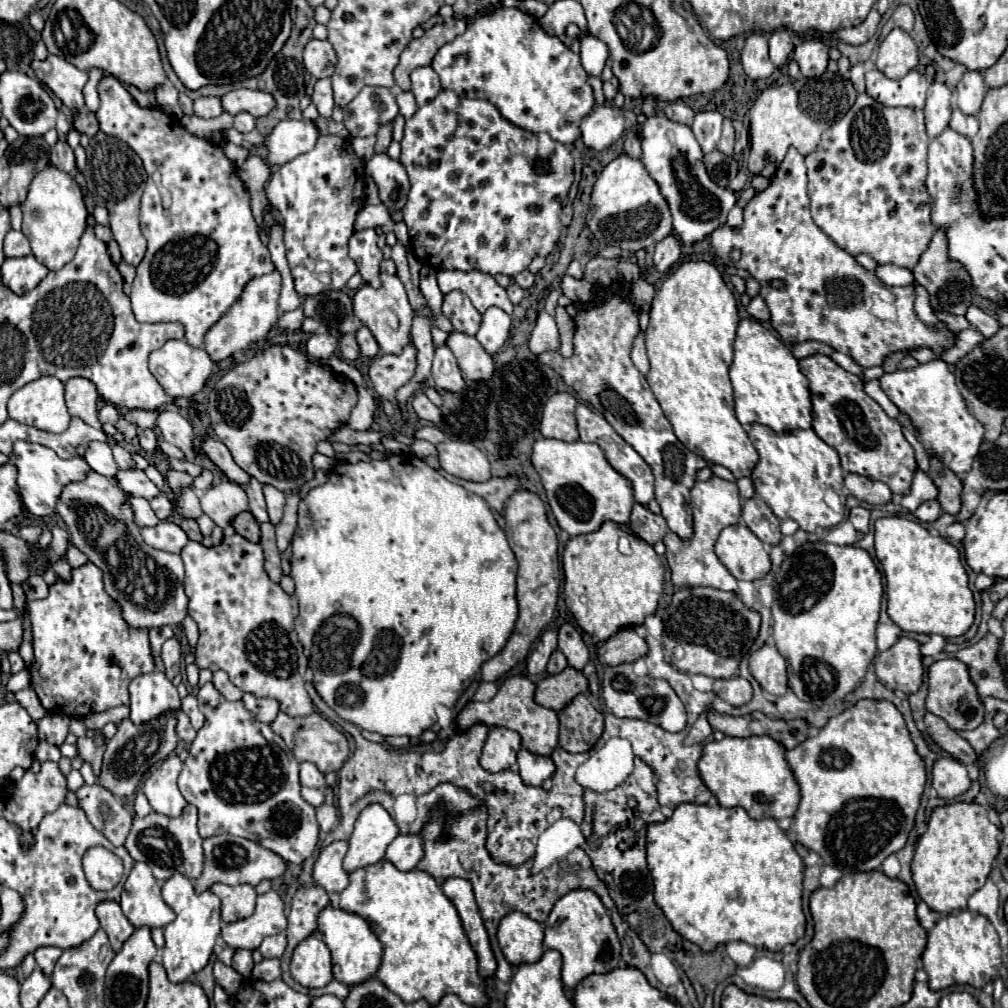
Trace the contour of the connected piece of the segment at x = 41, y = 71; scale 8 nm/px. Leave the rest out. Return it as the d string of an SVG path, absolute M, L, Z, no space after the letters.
M48 55L43 61L32 61L32 68L40 82L43 82L66 107L72 111L84 109L82 87L88 81L88 73L76 69L62 57Z

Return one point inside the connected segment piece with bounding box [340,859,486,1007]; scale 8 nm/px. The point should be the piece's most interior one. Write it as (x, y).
(426, 954)

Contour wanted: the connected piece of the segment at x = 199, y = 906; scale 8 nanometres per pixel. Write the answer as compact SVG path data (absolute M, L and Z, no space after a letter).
M176 873L164 881L162 897L176 913L176 919L164 927L166 945L162 965L168 973L168 979L178 983L186 981L192 973L200 971L208 963L216 939L220 935L220 899L210 891L196 893L192 881L182 873Z

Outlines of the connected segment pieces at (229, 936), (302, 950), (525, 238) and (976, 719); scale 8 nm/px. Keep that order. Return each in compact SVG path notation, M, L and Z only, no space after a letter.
M270 889L264 895L258 895L256 909L250 917L240 919L236 923L228 923L222 929L222 939L232 949L258 949L262 939L268 935L276 935L286 929L284 903L280 895Z
M312 933L310 937L298 943L290 959L290 973L292 979L298 981L302 987L312 989L324 987L334 979L330 949L318 933Z
M442 89L432 101L428 101L426 105L416 109L412 119L408 119L404 123L404 137L402 137L400 145L402 145L400 163L406 167L406 173L408 173L410 185L412 185L410 195L408 195L408 203L404 205L402 213L404 213L404 223L408 225L412 251L420 263L430 265L434 269L460 269L460 271L480 269L490 275L504 273L508 277L514 277L530 265L534 255L546 257L552 251L552 247L556 245L556 241L560 237L560 229L562 229L562 223L560 223L562 199L568 195L568 189L574 181L574 173L572 173L574 163L572 163L572 155L566 145L562 145L560 141L554 141L548 133L530 133L530 131L524 131L524 129L508 123L490 101L468 99L468 97L462 99L448 89Z
M942 659L930 667L928 673L928 697L926 709L942 717L954 731L972 731L984 721L984 705L968 675L968 667L958 659Z

